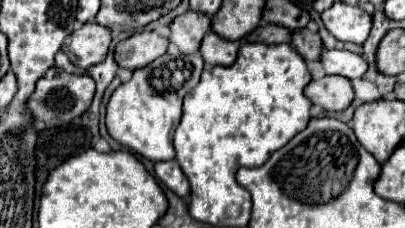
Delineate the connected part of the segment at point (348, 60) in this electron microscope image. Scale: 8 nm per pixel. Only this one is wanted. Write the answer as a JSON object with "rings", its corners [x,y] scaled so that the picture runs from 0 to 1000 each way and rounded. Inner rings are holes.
{"rings":[[[800,219],[790,272],[805,325],[835,325],[859,351],[894,342],[909,307],[909,272],[889,237],[854,228],[854,219]]]}

